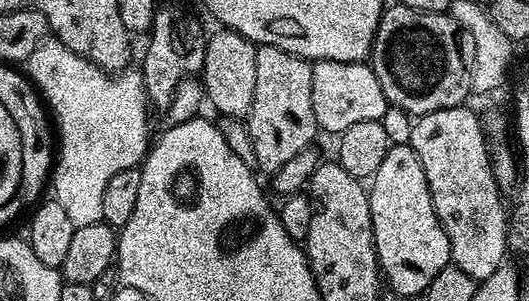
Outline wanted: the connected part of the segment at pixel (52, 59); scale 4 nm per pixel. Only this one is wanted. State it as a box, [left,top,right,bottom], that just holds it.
[26,40,150,227]

